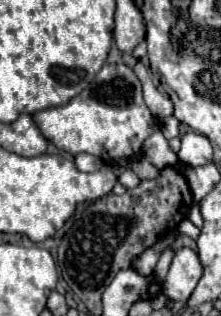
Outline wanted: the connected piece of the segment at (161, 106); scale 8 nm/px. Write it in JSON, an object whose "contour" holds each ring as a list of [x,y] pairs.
{"contour":[[[136,60],[136,64],[134,64],[134,72],[136,72],[136,76],[138,76],[140,82],[142,82],[144,100],[146,100],[146,104],[148,104],[150,112],[152,112],[158,120],[162,120],[162,118],[166,118],[166,116],[172,116],[172,114],[174,114],[174,104],[172,104],[172,100],[170,100],[166,94],[156,92],[154,84],[152,84],[152,80],[150,80],[148,70],[146,70],[146,66],[144,66],[140,60]]]}

